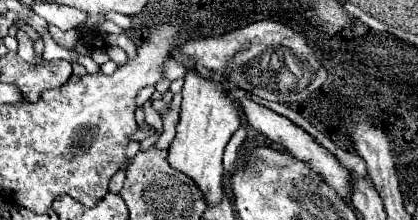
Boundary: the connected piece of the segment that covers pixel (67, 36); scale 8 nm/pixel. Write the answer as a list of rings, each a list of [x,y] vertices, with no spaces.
[[[49,26],[49,33],[57,44],[67,49],[74,49],[79,38],[77,29],[62,32],[55,26]]]

